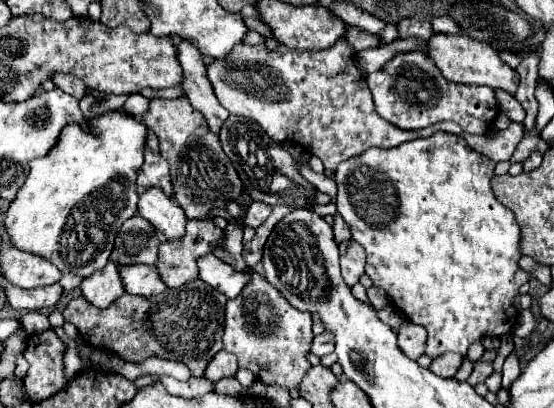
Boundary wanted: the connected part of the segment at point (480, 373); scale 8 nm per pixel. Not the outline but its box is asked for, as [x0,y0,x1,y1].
[469,359,493,385]

